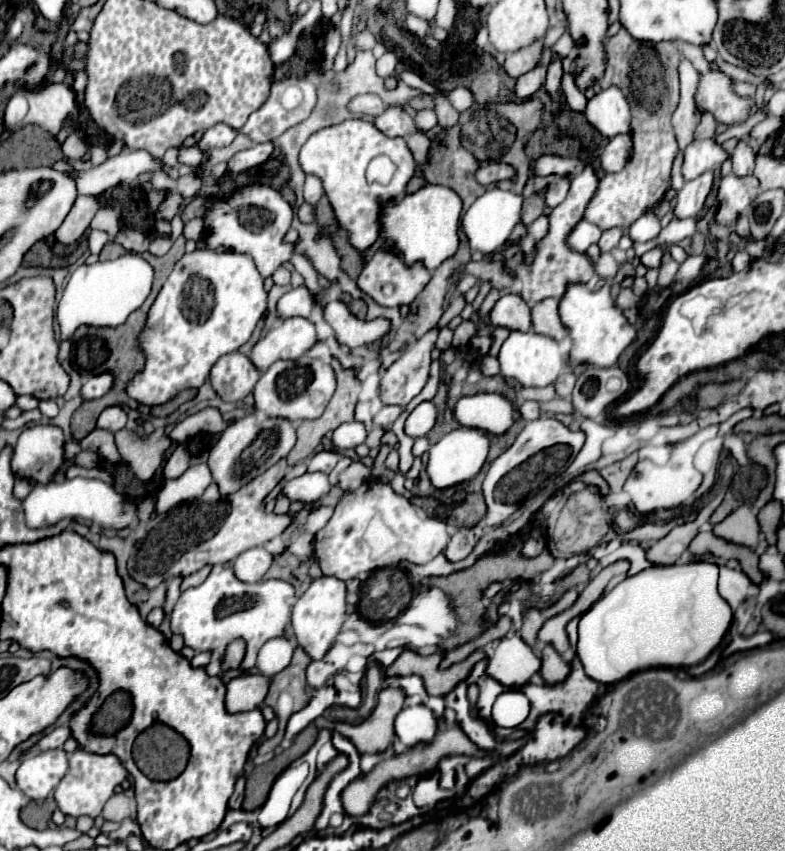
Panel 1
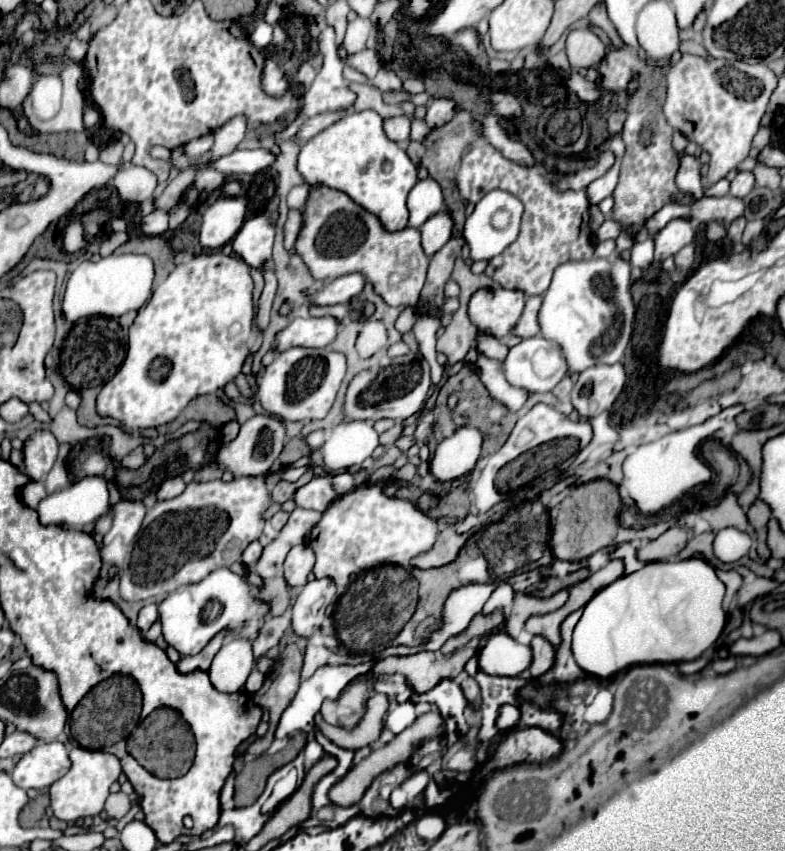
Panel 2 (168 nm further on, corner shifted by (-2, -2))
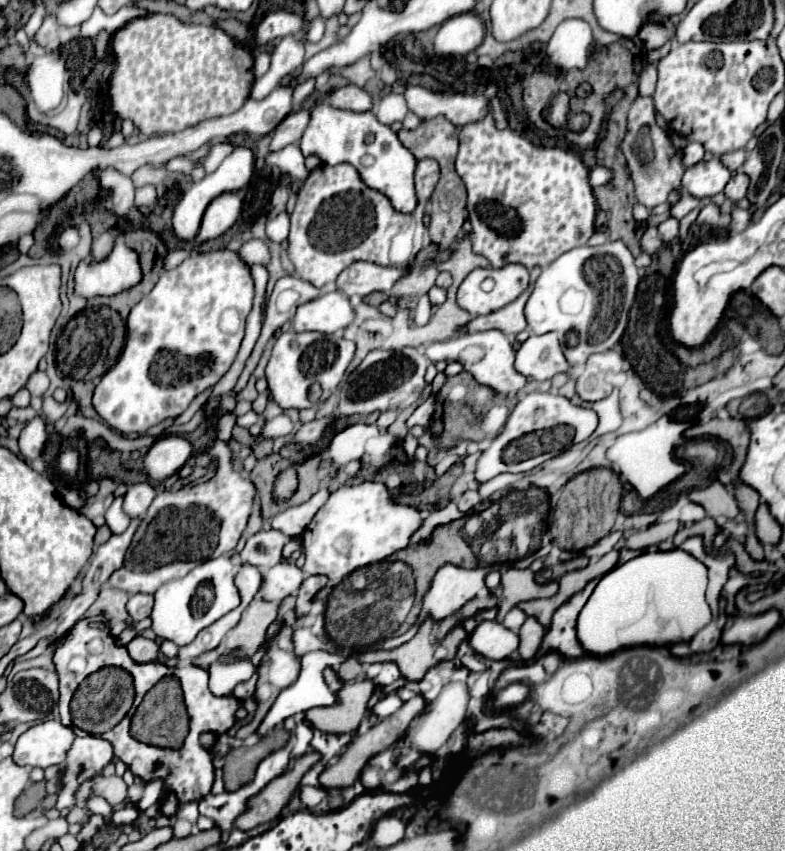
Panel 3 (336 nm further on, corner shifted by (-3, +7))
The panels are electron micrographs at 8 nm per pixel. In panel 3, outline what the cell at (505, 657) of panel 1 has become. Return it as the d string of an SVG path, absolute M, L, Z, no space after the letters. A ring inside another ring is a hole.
M482 621L468 635L468 645L482 657L500 661L518 649L518 635L498 621Z

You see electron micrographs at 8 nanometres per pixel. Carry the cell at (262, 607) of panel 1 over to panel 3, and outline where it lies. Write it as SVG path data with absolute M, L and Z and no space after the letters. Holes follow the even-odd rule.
M220 555L216 559L208 559L194 567L188 575L180 579L172 579L164 583L154 593L154 609L152 609L152 631L160 639L170 639L176 645L188 645L204 627L218 621L224 613L232 611L240 601L236 585L234 585L236 567L232 565L228 555Z

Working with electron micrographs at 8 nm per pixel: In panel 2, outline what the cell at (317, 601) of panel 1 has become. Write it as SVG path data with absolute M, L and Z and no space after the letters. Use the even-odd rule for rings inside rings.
M313 580L303 586L293 604L293 632L301 638L309 638L317 632L327 618L327 608L335 602L335 582L333 580Z

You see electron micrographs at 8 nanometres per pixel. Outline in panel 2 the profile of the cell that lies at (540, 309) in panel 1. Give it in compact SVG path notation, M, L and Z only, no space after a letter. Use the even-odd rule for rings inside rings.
M531 296L531 298L527 298L523 316L519 318L519 322L517 322L513 334L521 336L521 338L531 338L531 336L537 336L537 334L539 334L537 314L539 314L541 304L543 304L543 298L541 298L541 296Z

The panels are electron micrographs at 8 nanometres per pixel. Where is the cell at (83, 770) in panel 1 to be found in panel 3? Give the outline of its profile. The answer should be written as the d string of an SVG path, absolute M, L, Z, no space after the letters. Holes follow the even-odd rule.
M78 735L62 767L64 777L56 809L74 807L74 793L78 791L80 783L100 775L104 765L108 765L112 757L114 757L112 745L100 735Z

